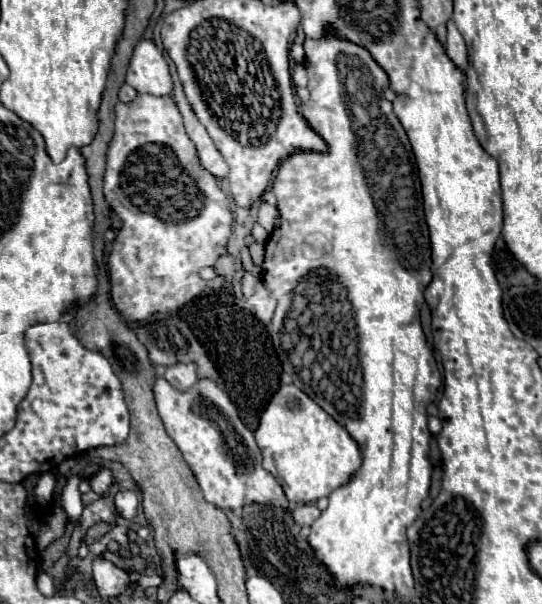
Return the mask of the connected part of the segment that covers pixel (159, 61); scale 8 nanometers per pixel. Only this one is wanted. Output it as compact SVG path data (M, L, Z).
M141 39L129 61L125 83L139 93L149 95L171 95L173 81L169 75L169 65L163 52L155 47L153 41Z

